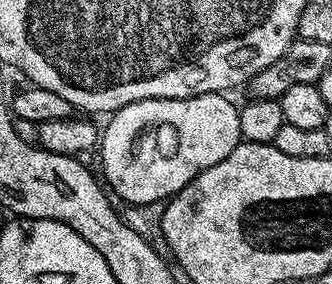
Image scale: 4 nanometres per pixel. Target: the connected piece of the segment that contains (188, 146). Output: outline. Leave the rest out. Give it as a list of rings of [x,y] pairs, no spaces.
[[[204,93],[198,97],[188,97],[187,99],[143,99],[131,103],[127,107],[118,109],[116,113],[108,118],[109,121],[103,125],[103,132],[99,137],[99,154],[101,153],[101,169],[105,172],[104,180],[109,180],[108,188],[118,193],[122,197],[122,202],[130,205],[150,205],[151,203],[166,202],[173,197],[183,187],[187,187],[187,183],[191,183],[203,171],[207,171],[207,167],[215,167],[215,163],[219,163],[223,159],[227,159],[227,155],[231,155],[231,151],[235,151],[235,147],[240,145],[243,138],[239,131],[239,115],[237,114],[238,106],[232,105],[228,101],[228,96],[219,93]]]

